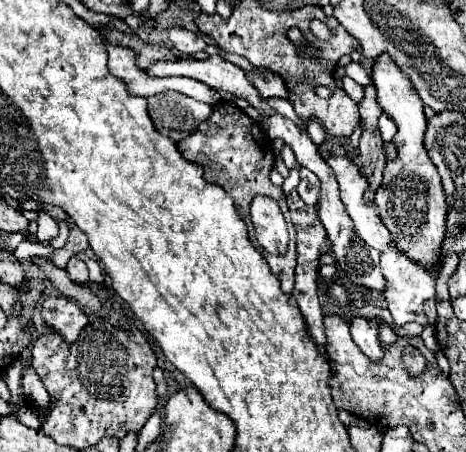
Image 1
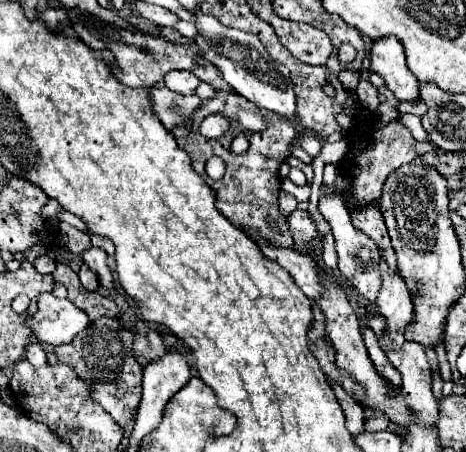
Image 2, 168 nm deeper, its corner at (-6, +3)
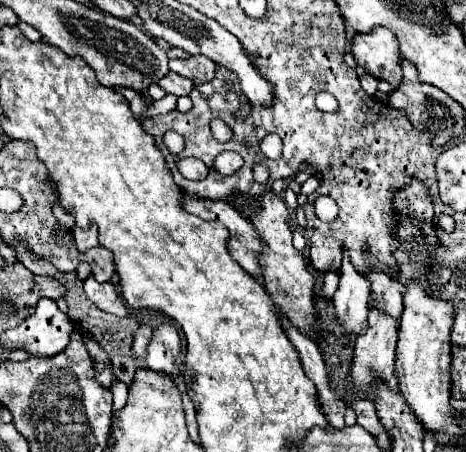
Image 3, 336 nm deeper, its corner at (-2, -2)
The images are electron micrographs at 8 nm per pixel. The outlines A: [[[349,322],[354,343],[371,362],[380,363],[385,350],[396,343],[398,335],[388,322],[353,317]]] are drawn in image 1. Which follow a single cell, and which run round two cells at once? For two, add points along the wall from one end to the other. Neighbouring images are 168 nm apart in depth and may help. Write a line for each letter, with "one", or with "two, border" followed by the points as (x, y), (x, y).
A: two, border (378, 320), (378, 341), (384, 350)

